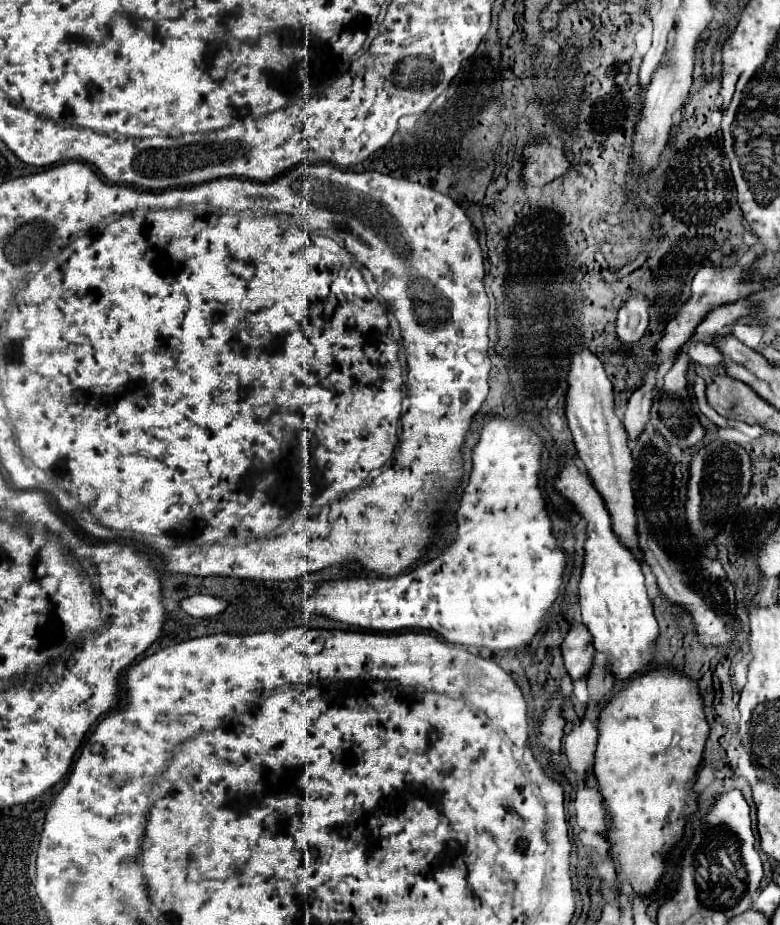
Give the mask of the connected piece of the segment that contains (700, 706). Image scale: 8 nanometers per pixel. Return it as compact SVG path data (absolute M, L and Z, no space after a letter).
M660 668L632 680L622 692L618 692L600 712L600 736L594 760L594 776L602 790L608 810L612 812L612 826L608 830L610 852L616 854L620 868L630 876L628 884L636 896L648 896L658 886L664 874L664 860L658 860L656 852L670 852L670 848L682 838L684 818L696 810L696 798L686 784L696 778L696 770L702 762L704 744L708 738L708 724L704 718L704 702L698 690L698 682L676 674L670 668Z

